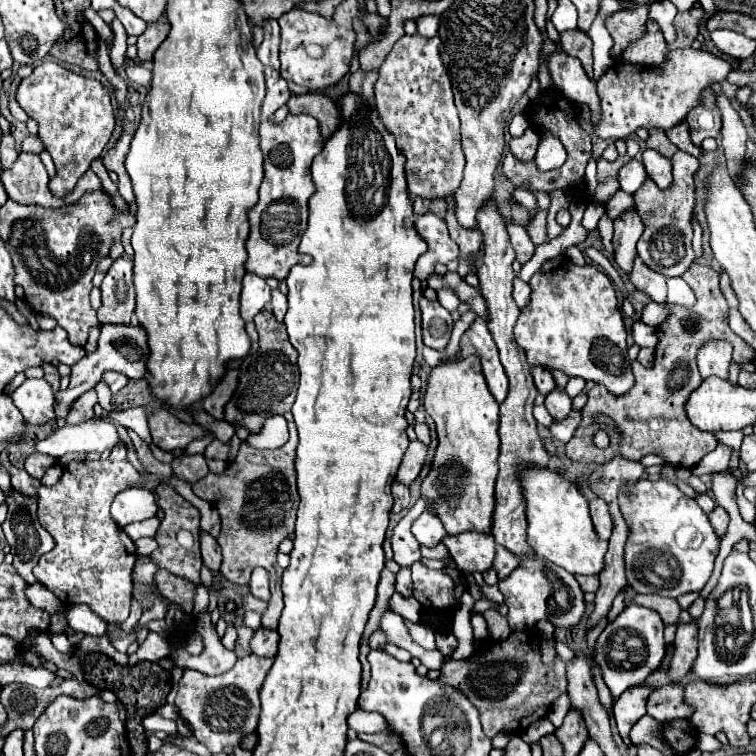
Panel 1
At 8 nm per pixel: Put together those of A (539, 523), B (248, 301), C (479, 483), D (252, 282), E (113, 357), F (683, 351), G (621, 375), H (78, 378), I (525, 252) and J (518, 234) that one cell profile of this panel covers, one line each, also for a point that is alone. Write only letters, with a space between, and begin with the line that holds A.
A
B D
C
E H
F
G
I J

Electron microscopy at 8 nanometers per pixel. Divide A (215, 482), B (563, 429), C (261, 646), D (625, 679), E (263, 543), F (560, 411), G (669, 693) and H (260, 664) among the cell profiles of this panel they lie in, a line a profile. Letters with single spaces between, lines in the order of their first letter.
A E
B
C
D
F
G
H

